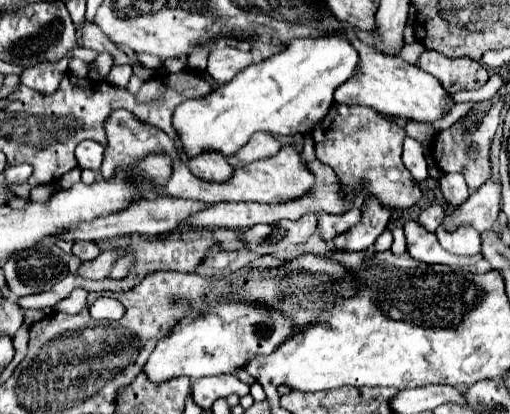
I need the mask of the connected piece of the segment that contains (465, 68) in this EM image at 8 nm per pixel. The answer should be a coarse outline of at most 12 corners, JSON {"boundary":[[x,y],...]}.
{"boundary":[[425,51],[419,67],[437,77],[449,93],[479,89],[489,79],[469,57],[449,59]]}

